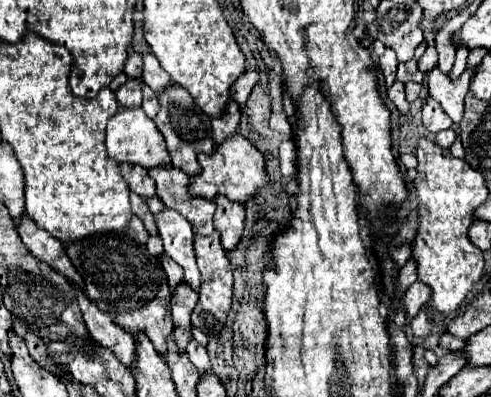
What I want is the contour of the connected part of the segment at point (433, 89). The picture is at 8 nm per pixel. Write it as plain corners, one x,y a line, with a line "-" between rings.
433,67
429,71
429,79
427,79
427,87
429,87
429,95
441,103
443,111
453,119
453,121
461,121
463,115
463,97
467,93
469,81
475,73
475,67
469,67
461,73
459,79
451,81
449,75
441,73
437,67

